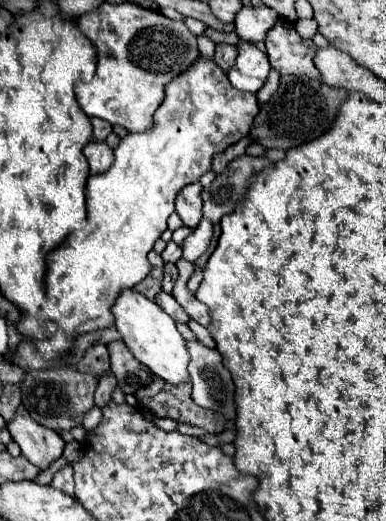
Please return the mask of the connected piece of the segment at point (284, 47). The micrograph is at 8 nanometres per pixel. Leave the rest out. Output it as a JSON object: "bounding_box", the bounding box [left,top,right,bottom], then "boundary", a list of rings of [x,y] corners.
{"bounding_box":[264,19,320,79],"boundary":[[[280,19],[276,27],[268,31],[264,43],[270,65],[278,69],[280,75],[308,75],[312,79],[320,77],[312,61],[316,45],[310,47],[312,41],[300,39],[300,35],[294,29],[294,23]]]}

